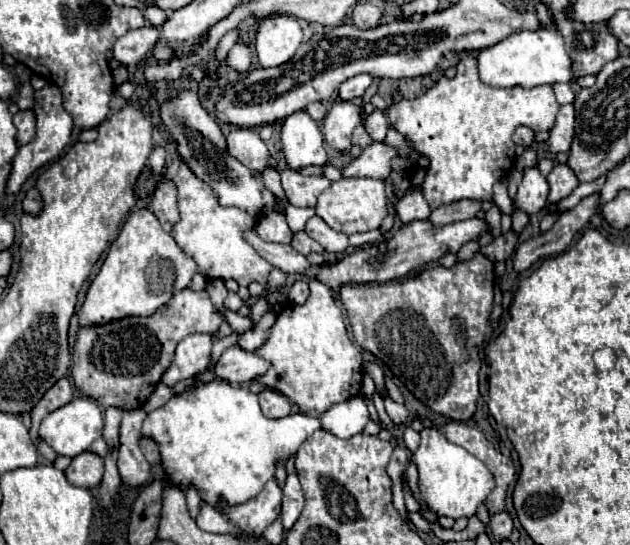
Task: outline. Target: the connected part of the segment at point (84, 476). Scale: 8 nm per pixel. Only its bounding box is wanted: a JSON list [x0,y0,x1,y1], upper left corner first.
[65,452,103,490]

